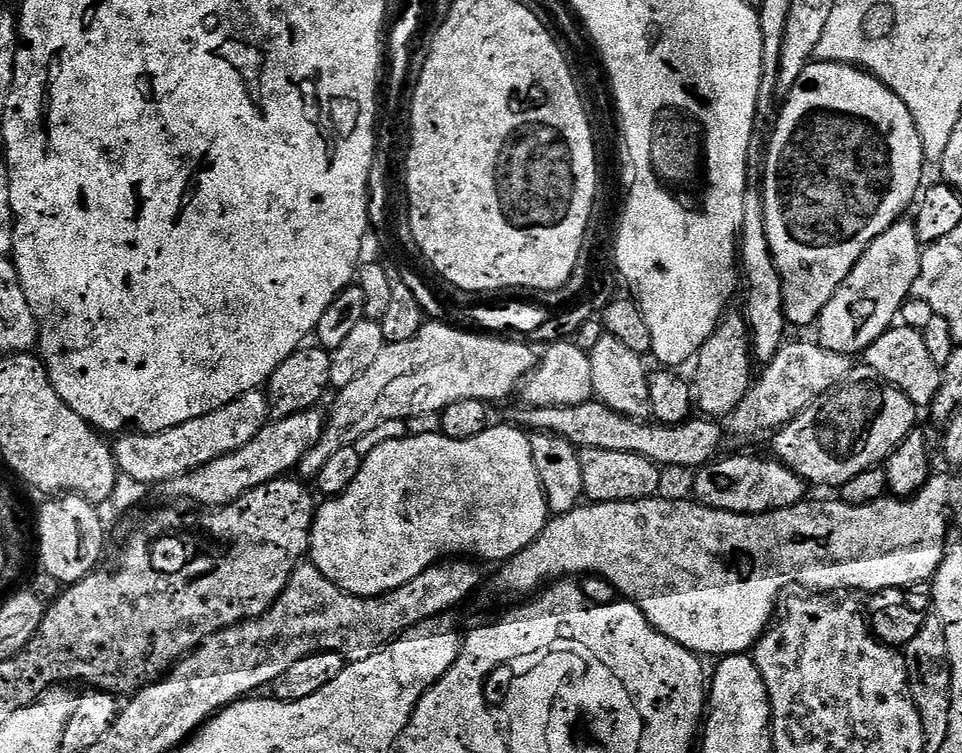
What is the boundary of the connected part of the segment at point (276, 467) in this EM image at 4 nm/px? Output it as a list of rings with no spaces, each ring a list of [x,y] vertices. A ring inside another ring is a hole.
[[[319,407],[308,408],[305,412],[290,414],[285,420],[272,420],[264,425],[262,431],[242,450],[234,450],[234,454],[226,454],[222,458],[214,458],[214,462],[206,462],[206,466],[190,470],[178,478],[163,485],[162,492],[173,496],[176,500],[193,500],[204,510],[221,508],[223,504],[232,504],[242,494],[254,490],[271,480],[278,480],[289,475],[291,470],[299,469],[300,459],[322,438],[326,423],[325,413]]]

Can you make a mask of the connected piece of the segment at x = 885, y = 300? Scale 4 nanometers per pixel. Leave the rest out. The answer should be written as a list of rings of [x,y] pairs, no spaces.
[[[901,218],[890,230],[864,251],[862,258],[838,286],[820,312],[818,343],[828,351],[851,358],[867,353],[875,340],[897,323],[900,307],[909,299],[920,269],[922,245],[916,237],[916,225],[911,219]]]

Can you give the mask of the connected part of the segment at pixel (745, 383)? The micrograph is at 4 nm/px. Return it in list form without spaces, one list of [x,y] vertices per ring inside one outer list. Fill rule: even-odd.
[[[730,312],[725,315],[711,338],[700,347],[694,360],[695,364],[694,396],[697,409],[699,411],[701,409],[703,411],[701,413],[711,419],[728,418],[752,386],[751,340],[741,313]]]

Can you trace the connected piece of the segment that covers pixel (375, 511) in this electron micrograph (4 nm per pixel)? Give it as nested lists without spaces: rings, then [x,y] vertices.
[[[489,426],[482,434],[465,440],[455,440],[433,430],[433,432],[424,432],[421,436],[409,434],[401,440],[386,441],[375,447],[368,456],[361,459],[358,478],[354,478],[354,482],[350,482],[348,489],[341,496],[325,499],[317,507],[316,517],[312,523],[310,562],[318,570],[322,570],[322,574],[326,574],[326,578],[330,578],[330,582],[334,582],[334,586],[338,586],[344,592],[348,592],[351,596],[371,598],[385,596],[388,592],[406,586],[406,582],[414,582],[414,578],[418,578],[418,574],[422,574],[422,570],[433,568],[437,562],[443,561],[445,558],[460,558],[465,554],[471,554],[473,557],[481,556],[481,558],[476,557],[481,561],[503,562],[514,554],[526,550],[526,546],[530,546],[530,542],[534,542],[534,538],[538,538],[538,534],[542,534],[542,530],[548,525],[550,513],[540,475],[534,466],[534,454],[530,450],[529,433],[519,427],[511,427]]]

